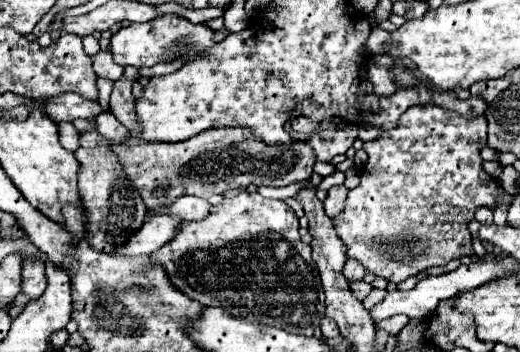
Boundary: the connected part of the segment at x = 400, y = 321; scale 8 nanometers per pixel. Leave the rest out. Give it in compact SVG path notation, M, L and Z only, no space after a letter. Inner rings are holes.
M396 315L394 318L388 318L388 320L384 320L384 322L378 322L378 326L380 328L384 328L384 330L388 330L390 334L398 334L406 324L410 322L410 318L405 315Z

